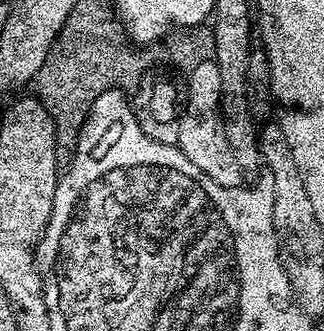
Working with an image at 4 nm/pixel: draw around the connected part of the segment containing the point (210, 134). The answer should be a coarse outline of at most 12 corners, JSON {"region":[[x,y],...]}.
{"region":[[216,64],[192,67],[179,149],[213,183],[245,178],[225,139]]}

